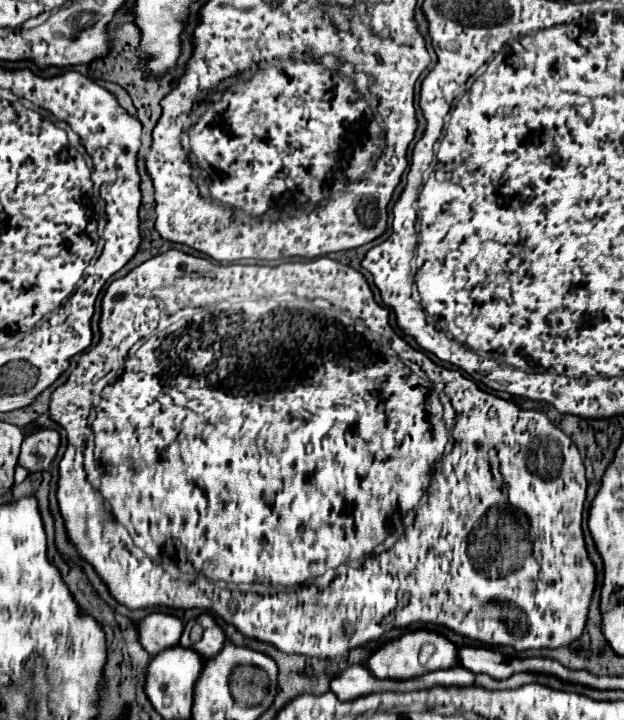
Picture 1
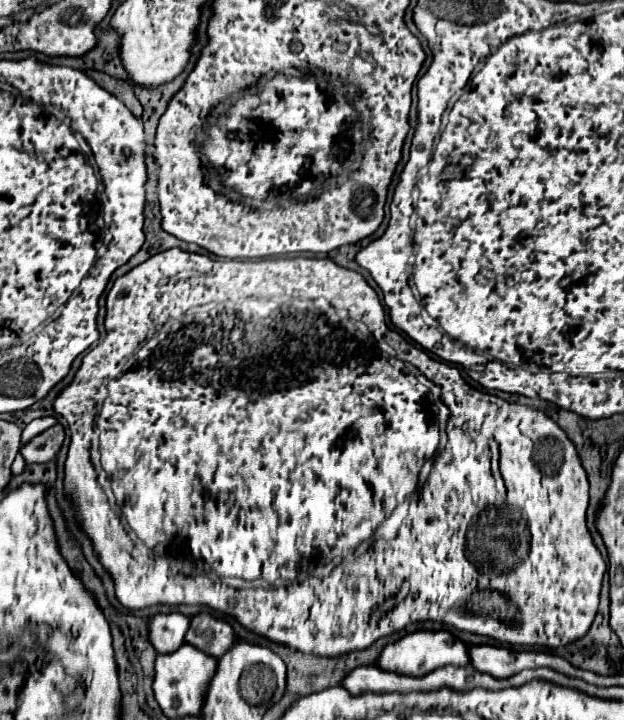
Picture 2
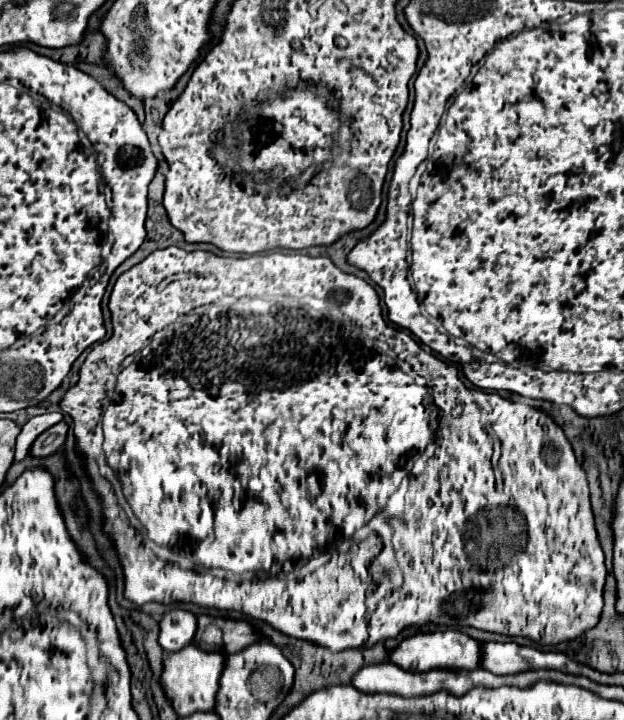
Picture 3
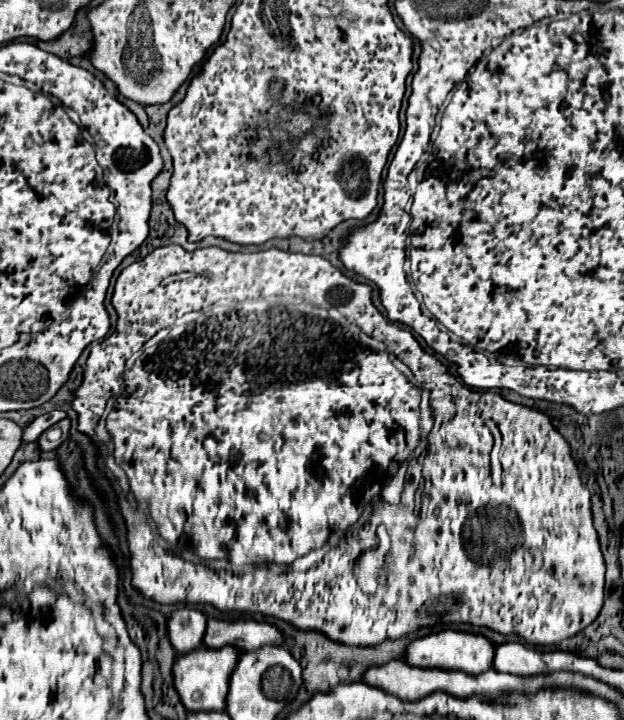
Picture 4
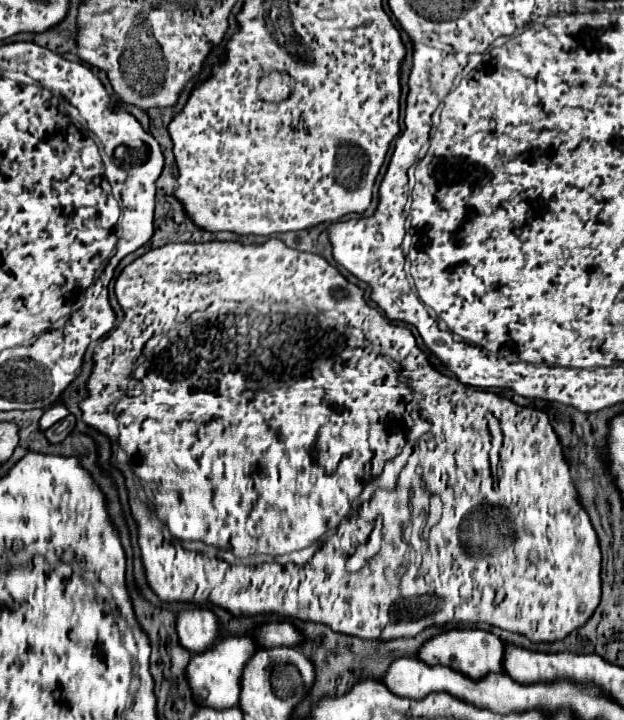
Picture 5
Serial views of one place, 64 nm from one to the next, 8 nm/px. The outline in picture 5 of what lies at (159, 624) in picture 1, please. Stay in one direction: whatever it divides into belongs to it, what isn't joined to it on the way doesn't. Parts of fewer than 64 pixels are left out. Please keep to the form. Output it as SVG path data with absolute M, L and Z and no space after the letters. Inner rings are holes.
M182 610L176 616L176 634L188 652L204 652L218 640L218 618L210 610Z

